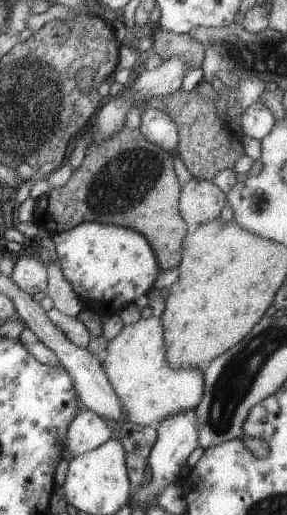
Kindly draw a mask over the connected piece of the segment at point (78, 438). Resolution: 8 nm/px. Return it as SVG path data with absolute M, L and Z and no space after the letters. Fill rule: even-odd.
M82 408L69 423L64 450L72 457L102 445L112 435L111 425L97 413Z

